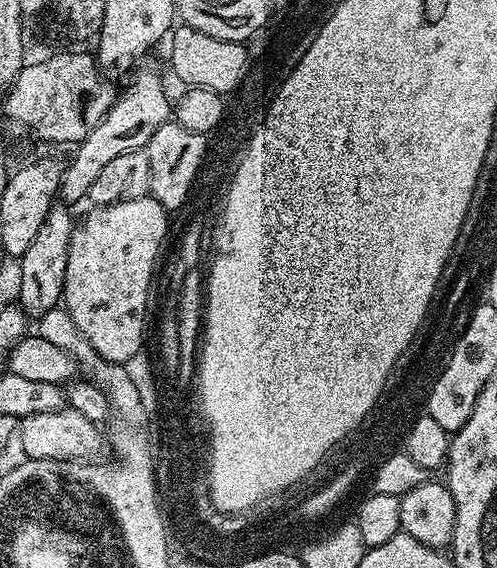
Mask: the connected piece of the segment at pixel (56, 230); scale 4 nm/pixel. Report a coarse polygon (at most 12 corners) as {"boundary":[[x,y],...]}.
{"boundary":[[50,209],[22,254],[16,302],[40,316],[62,302],[76,218]]}

